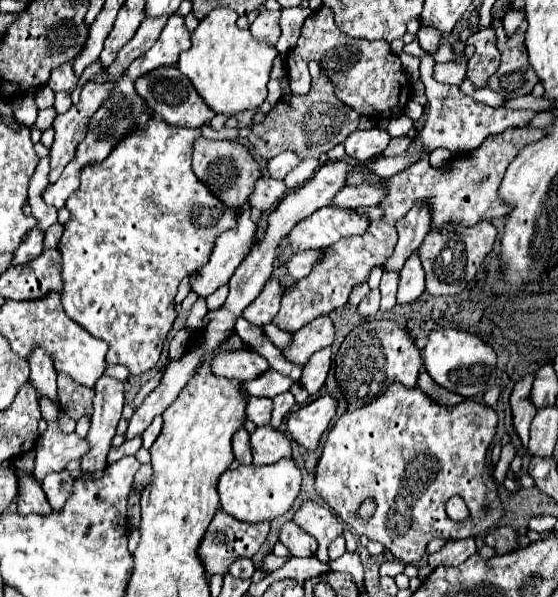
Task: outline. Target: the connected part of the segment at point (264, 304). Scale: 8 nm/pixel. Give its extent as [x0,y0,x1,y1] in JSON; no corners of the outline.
[242,277,284,327]

